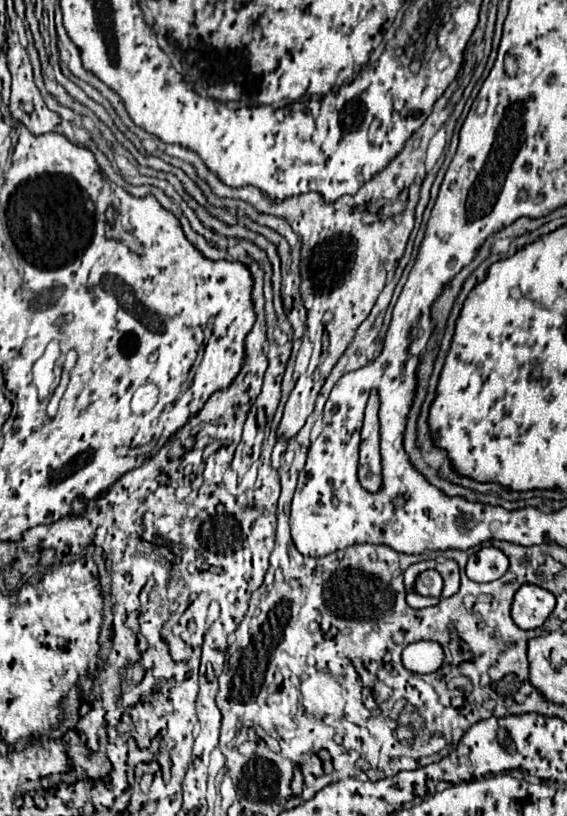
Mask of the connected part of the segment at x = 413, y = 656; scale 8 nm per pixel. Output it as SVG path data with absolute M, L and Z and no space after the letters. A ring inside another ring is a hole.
M419 640L403 650L403 666L415 674L435 672L443 664L443 648L433 640Z

